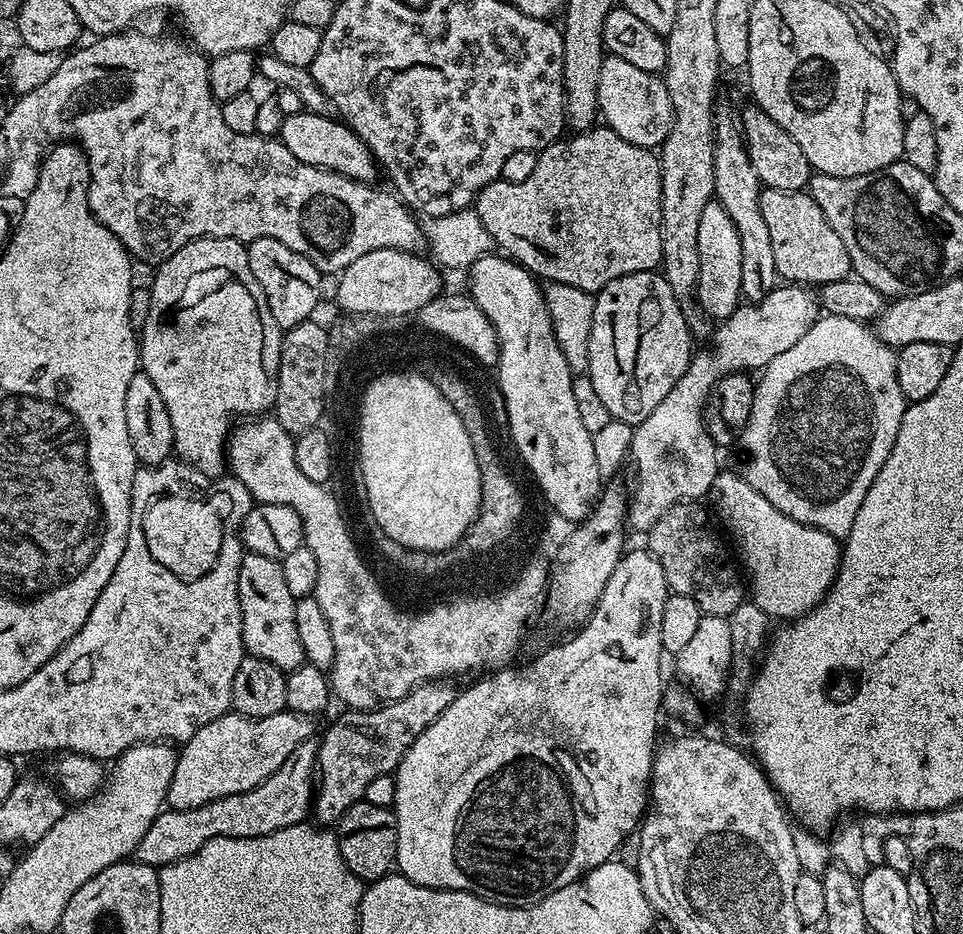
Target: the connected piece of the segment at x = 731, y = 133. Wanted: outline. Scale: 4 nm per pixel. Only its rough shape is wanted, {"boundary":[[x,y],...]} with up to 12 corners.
{"boundary":[[738,108],[714,109],[715,199],[742,246],[743,299],[777,287]]}

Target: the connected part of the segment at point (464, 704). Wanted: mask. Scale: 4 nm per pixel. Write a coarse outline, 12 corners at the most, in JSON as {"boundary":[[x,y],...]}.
{"boundary":[[658,558],[457,691],[395,867],[525,908],[617,855],[666,691]]}

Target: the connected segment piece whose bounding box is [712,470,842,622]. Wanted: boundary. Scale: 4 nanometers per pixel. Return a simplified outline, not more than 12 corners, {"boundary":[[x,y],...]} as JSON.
{"boundary":[[743,475],[716,508],[751,603],[791,622],[836,581],[841,541],[794,522]]}

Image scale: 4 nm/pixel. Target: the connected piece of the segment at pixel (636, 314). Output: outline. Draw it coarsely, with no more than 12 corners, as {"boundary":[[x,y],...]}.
{"boundary":[[659,271],[594,296],[586,375],[633,426],[694,337]]}

